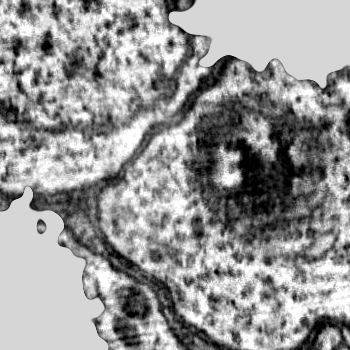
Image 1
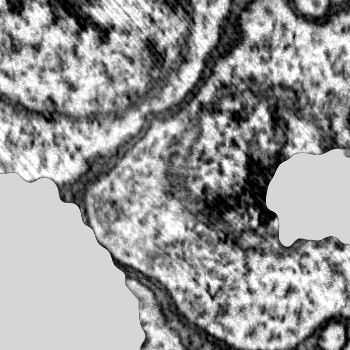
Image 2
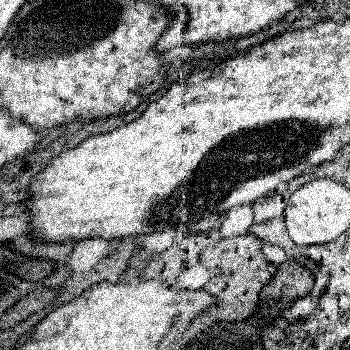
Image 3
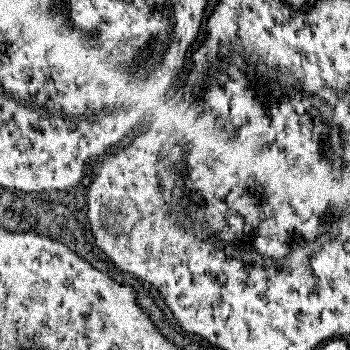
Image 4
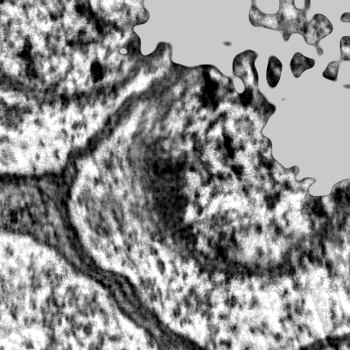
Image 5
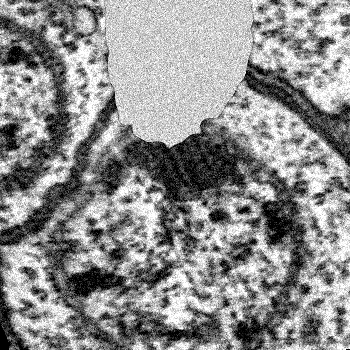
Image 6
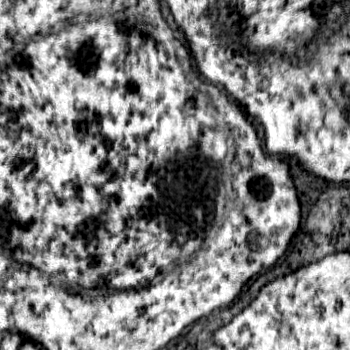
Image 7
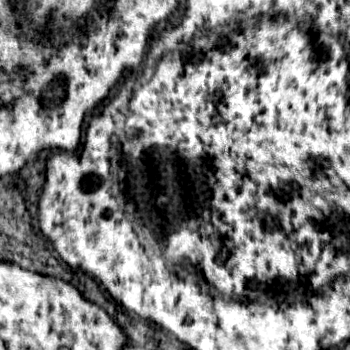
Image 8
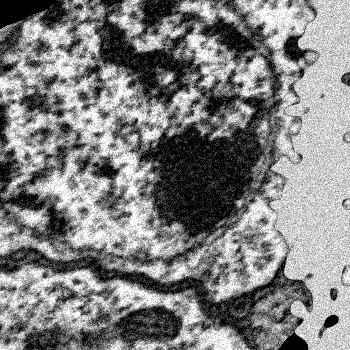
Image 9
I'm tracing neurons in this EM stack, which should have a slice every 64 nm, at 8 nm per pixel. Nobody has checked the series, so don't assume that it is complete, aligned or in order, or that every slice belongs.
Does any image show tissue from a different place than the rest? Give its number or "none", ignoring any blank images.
3

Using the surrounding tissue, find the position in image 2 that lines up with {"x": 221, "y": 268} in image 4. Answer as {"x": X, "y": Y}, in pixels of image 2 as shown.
{"x": 218, "y": 267}

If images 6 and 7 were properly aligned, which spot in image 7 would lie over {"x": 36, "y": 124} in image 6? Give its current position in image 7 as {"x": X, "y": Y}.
{"x": 250, "y": 54}

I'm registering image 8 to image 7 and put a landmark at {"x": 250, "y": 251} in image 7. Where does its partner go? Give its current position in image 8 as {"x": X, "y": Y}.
{"x": 101, "y": 247}

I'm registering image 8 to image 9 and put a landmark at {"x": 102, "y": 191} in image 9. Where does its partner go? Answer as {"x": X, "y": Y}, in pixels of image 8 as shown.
{"x": 195, "y": 107}

